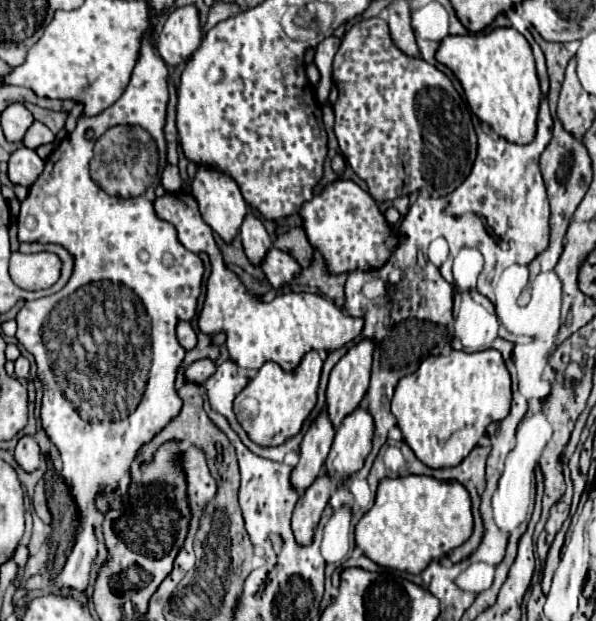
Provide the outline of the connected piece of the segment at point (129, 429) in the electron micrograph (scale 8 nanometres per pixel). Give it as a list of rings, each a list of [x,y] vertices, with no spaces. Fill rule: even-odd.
[[[147,31],[141,37],[139,57],[125,93],[101,115],[81,117],[77,121],[75,131],[69,133],[51,153],[49,161],[45,161],[45,171],[29,187],[29,195],[21,201],[19,241],[57,243],[63,245],[75,257],[73,275],[59,293],[27,301],[23,309],[17,313],[17,341],[35,357],[37,375],[43,383],[43,405],[41,405],[43,429],[47,431],[49,439],[57,445],[61,453],[63,459],[61,475],[71,487],[71,493],[77,501],[77,509],[81,513],[81,531],[77,543],[59,575],[63,587],[73,587],[79,591],[85,591],[89,585],[91,563],[97,557],[97,547],[99,547],[95,531],[85,523],[85,511],[89,503],[95,501],[99,491],[103,489],[111,491],[117,487],[119,479],[129,473],[129,467],[139,447],[151,441],[181,409],[181,401],[173,385],[177,369],[185,357],[185,349],[179,345],[175,337],[175,327],[179,321],[193,319],[197,309],[197,297],[201,293],[203,261],[199,259],[199,255],[187,251],[181,245],[175,227],[159,219],[153,207],[156,199],[155,188],[160,184],[161,173],[167,164],[167,142],[163,134],[167,108],[167,81],[169,81],[167,77],[169,77],[169,67],[157,55],[157,49],[153,47]],[[111,125],[143,125],[143,129],[147,129],[151,137],[157,141],[159,171],[152,185],[139,198],[107,197],[107,193],[103,193],[103,189],[99,189],[91,178],[89,164],[94,155],[95,141]],[[89,129],[93,129],[93,138],[88,140],[86,133]],[[111,281],[123,283],[129,289],[123,289],[123,285],[111,285]]]

